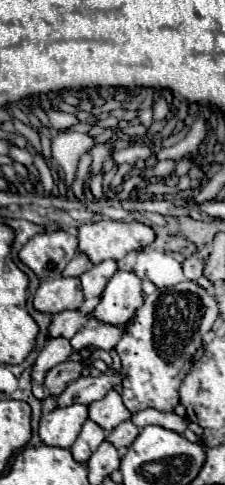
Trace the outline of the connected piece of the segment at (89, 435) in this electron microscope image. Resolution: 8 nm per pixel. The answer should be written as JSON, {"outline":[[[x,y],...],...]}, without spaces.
{"outline":[[[86,421],[82,425],[82,431],[76,439],[76,443],[70,447],[72,451],[72,457],[78,461],[78,463],[88,463],[90,455],[100,447],[100,443],[106,439],[106,433],[94,423],[94,421]]]}

